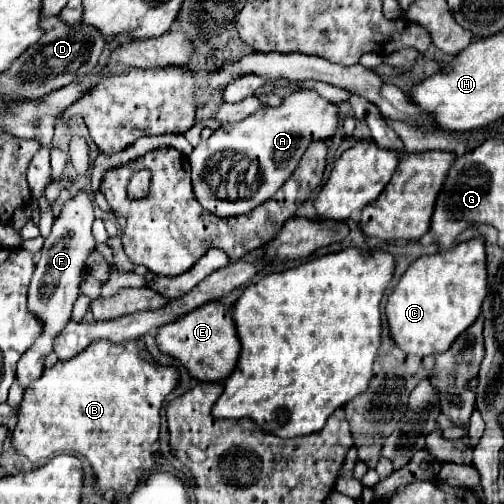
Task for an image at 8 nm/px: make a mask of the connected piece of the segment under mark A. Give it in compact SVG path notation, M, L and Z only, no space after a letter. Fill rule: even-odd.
M296 91L288 97L284 97L280 107L270 107L264 113L254 113L252 117L246 117L238 123L226 123L214 131L214 135L206 141L200 141L198 147L188 155L190 167L192 167L192 185L194 195L198 203L218 215L218 217L238 217L244 215L258 205L266 203L280 185L290 177L290 173L296 169L298 159L302 157L308 143L316 139L326 139L336 133L336 105L330 101L324 101L316 91Z

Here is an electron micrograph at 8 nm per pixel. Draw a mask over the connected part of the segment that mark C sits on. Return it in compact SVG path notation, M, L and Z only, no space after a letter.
M484 237L458 243L436 255L424 255L406 269L386 303L386 319L392 339L408 355L426 357L442 353L476 321L486 293L488 273Z

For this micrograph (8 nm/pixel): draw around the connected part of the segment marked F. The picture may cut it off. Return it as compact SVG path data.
M80 189L74 197L62 203L60 215L54 219L52 231L44 241L44 247L40 251L40 259L36 263L34 277L30 281L28 291L28 309L38 313L38 317L44 321L44 333L36 339L36 343L20 357L16 381L22 389L28 389L44 371L44 357L52 351L52 339L56 333L64 329L64 325L70 321L72 305L76 301L78 287L84 279L86 259L94 251L96 243L92 237L92 223L94 223L94 197L92 191Z

